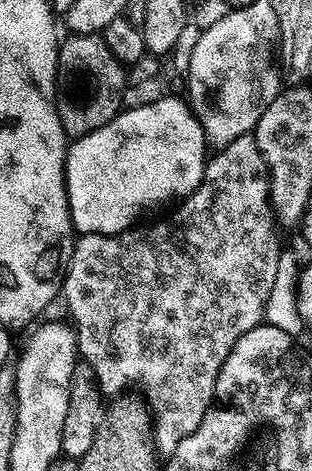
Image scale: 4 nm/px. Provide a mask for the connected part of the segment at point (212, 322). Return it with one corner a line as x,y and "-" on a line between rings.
247,134
228,142
228,146
218,148
207,159
206,169
202,175
200,186
191,196
185,197
177,205
177,212
172,218
171,224
164,226
158,224
155,228
135,227
133,230
118,232
114,236
104,234
82,234
75,239
72,258
66,267
66,275
62,281
61,295
66,296
66,308
70,311
69,323
74,329
74,335
78,337
79,357
88,366
92,366
92,374
96,374
98,388
103,397
118,398
130,388
130,384
136,391
142,392
144,401
152,417
152,441
153,447
159,453
169,454
204,422
204,414
214,402
216,380
228,354
232,354
232,346
240,338
240,334
248,334
258,324
263,323
266,314
268,294
272,294
272,282
276,282
276,266
278,265
278,253
280,246
274,242
275,223
272,221
270,210
270,185
267,177
258,173
260,169
260,157
258,147
253,135

